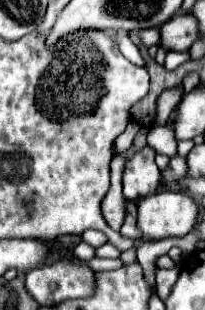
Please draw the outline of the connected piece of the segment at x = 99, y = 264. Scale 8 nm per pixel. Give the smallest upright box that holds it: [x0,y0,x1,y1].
[73,258,123,272]

